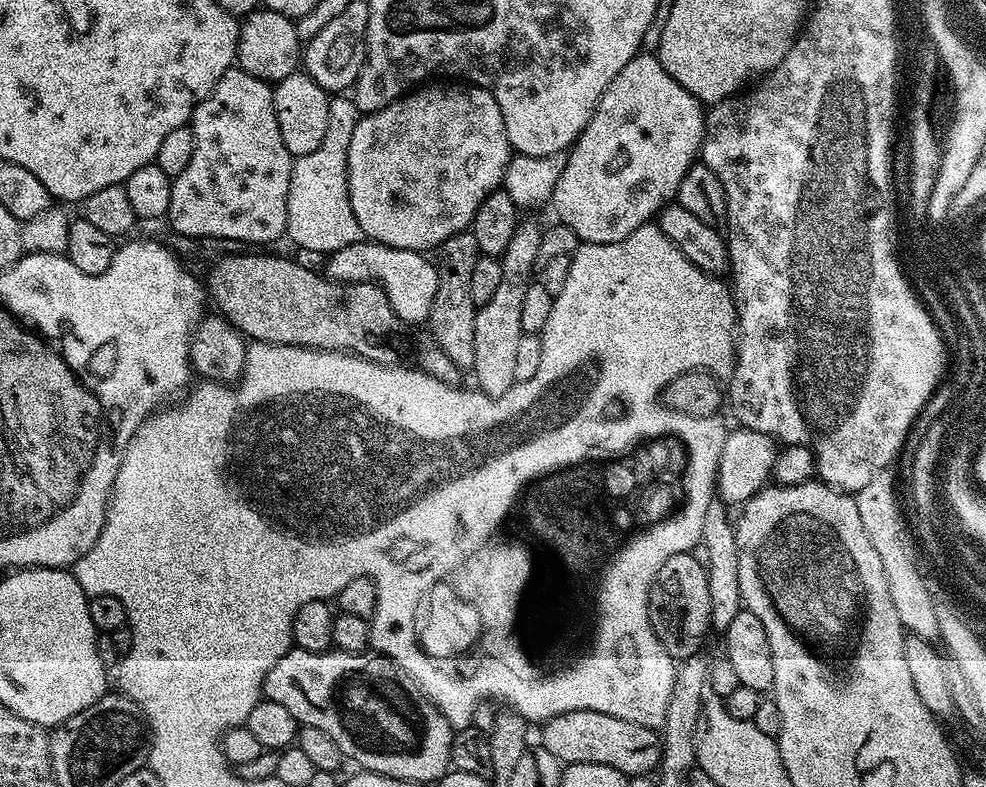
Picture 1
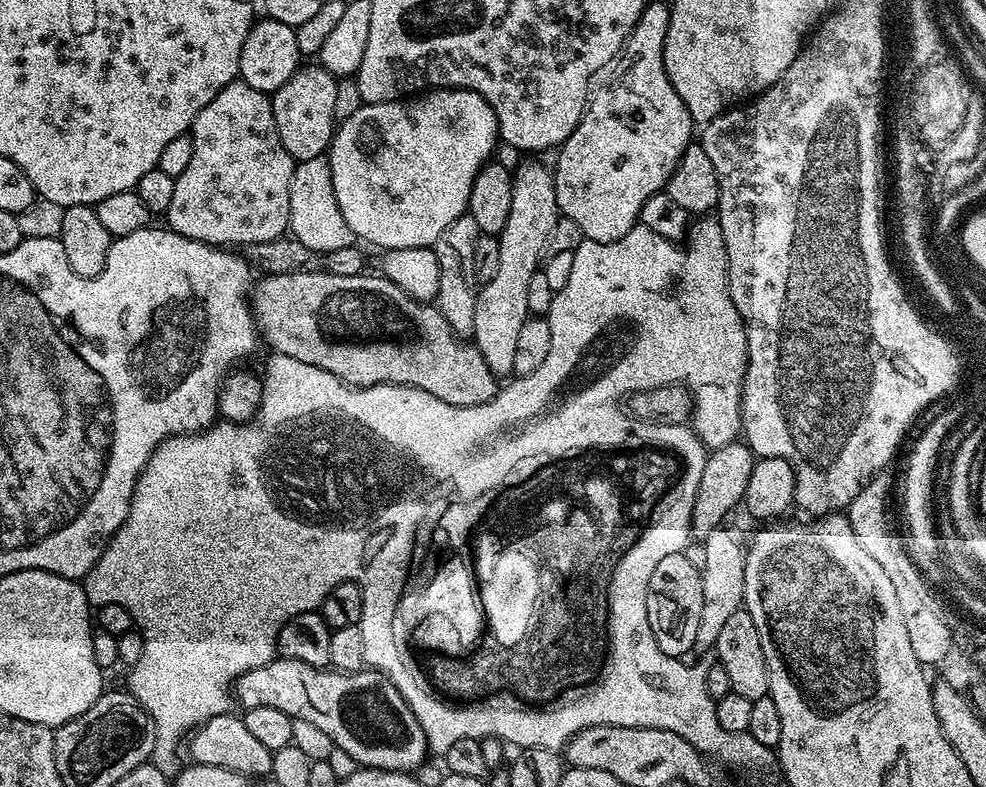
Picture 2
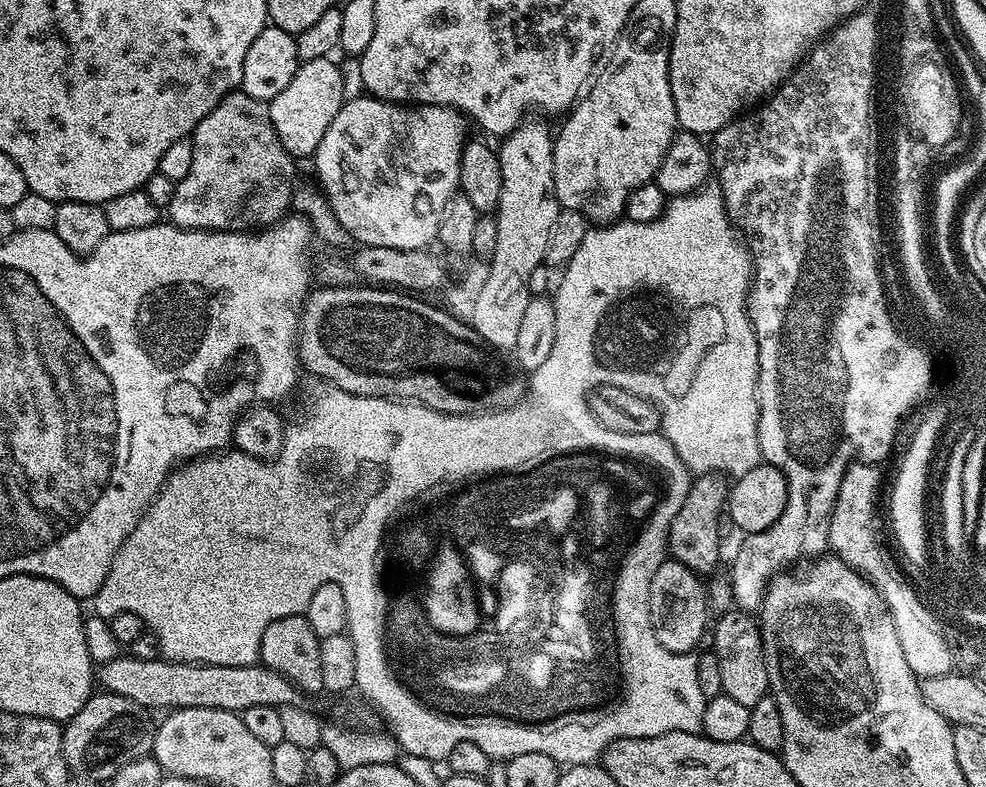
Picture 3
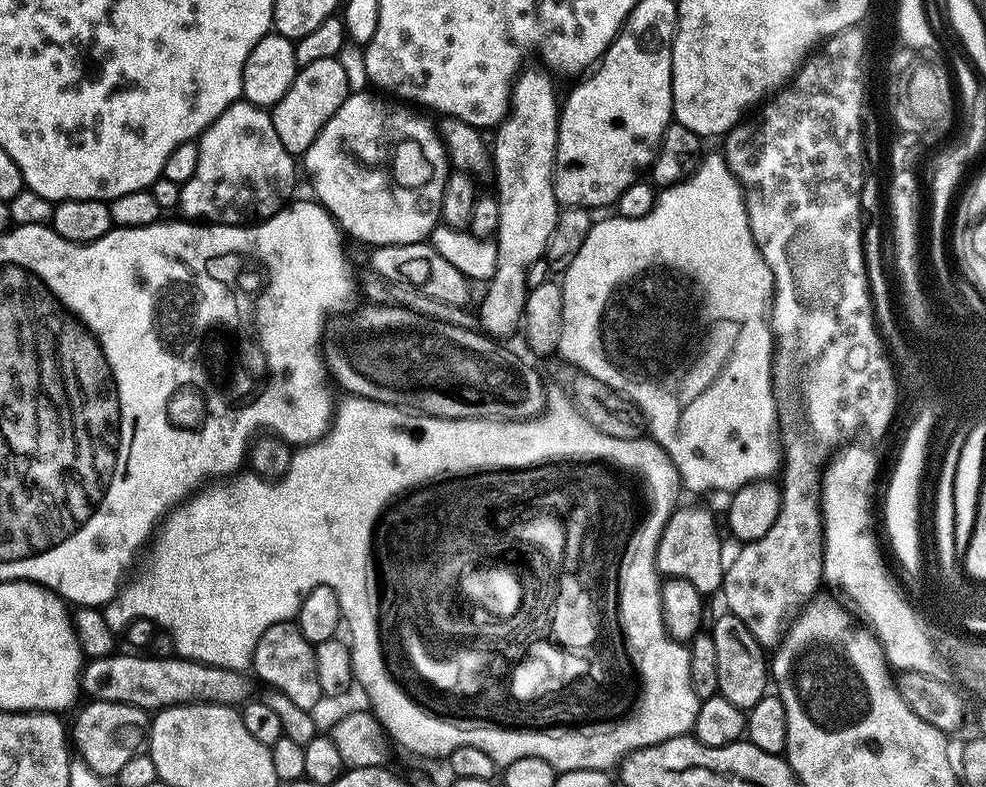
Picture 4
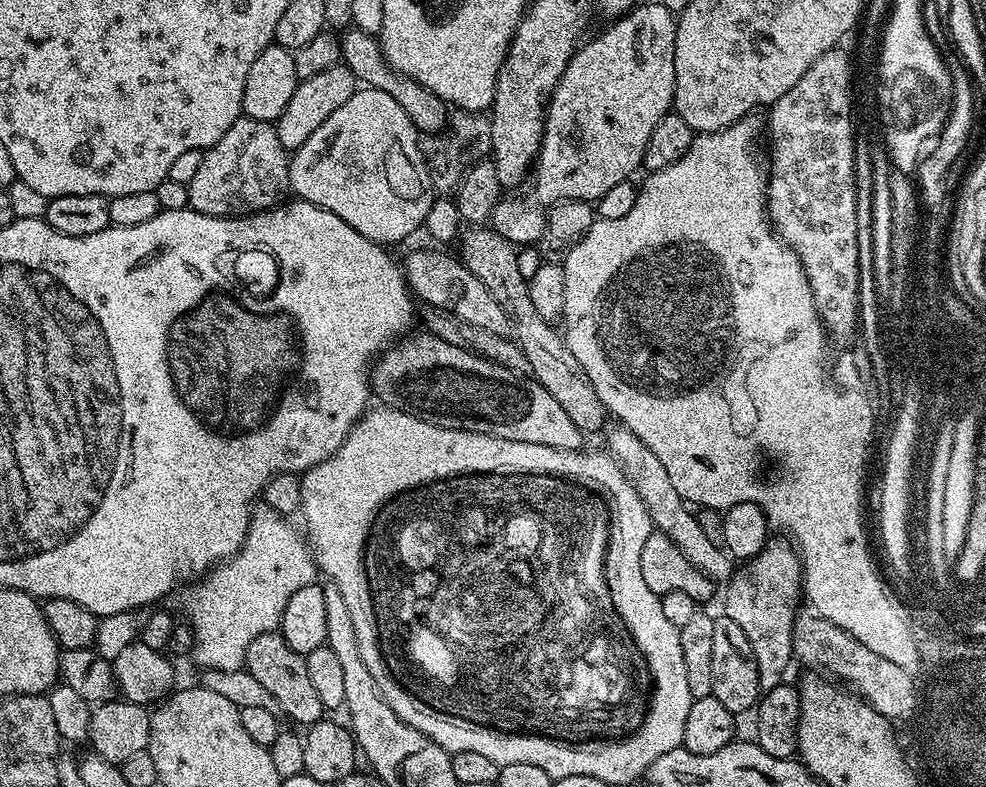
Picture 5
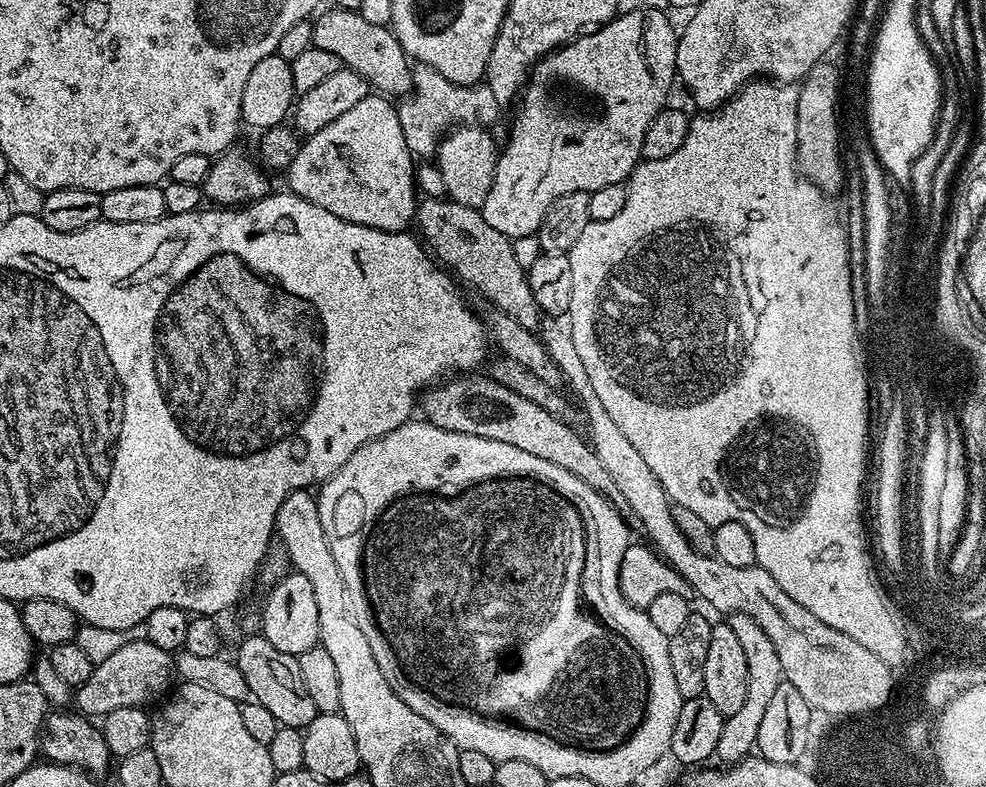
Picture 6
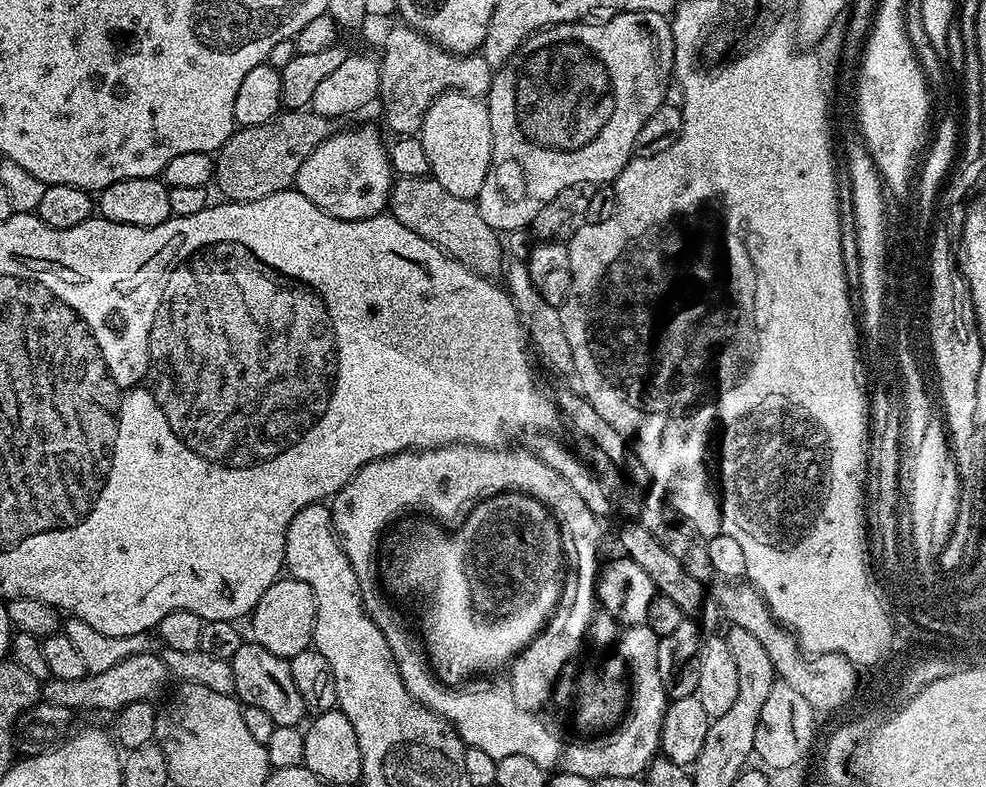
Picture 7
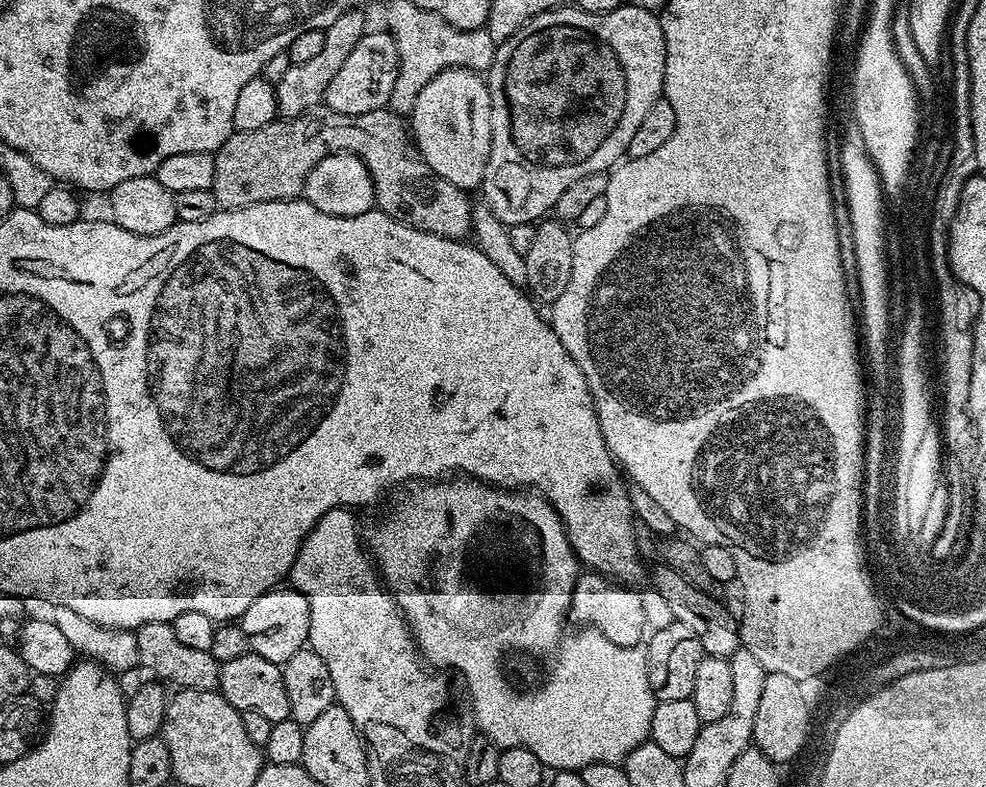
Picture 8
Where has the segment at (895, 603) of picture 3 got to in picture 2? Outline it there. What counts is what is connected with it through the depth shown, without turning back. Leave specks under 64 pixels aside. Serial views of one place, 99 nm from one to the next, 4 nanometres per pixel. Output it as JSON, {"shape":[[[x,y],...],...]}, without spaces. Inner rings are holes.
{"shape":[[[887,471],[877,472],[846,509],[846,515],[858,542],[870,553],[870,558],[886,570],[890,582],[894,582],[894,590],[898,593],[898,606],[902,606],[902,619],[906,622],[906,634],[910,634],[910,646],[914,646],[914,654],[921,664],[930,666],[939,660],[947,661],[948,629],[944,628],[936,602],[928,595],[927,582],[916,568],[905,541],[896,537],[894,529],[888,525],[888,475]]]}

